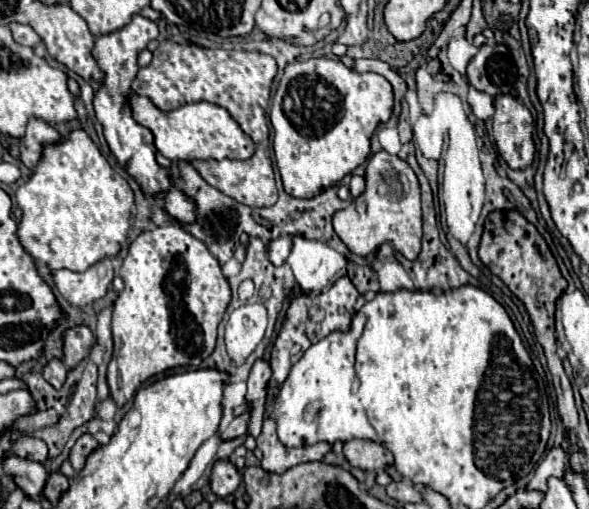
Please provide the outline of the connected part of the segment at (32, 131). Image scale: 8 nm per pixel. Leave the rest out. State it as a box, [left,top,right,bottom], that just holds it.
[17,117,61,169]

